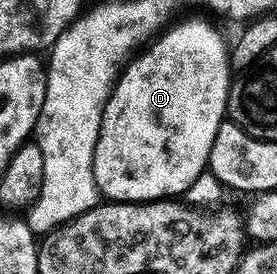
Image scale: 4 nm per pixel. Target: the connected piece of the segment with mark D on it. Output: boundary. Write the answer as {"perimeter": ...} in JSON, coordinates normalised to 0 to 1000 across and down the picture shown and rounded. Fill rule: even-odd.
{"perimeter":[[[675,73],[664,88],[639,91],[635,102],[614,102],[606,99],[585,124],[563,128],[448,245],[430,288],[415,296],[401,354],[390,358],[386,380],[372,391],[365,474],[336,562],[336,650],[357,682],[361,719],[383,723],[390,734],[542,737],[592,723],[646,723],[675,704],[682,679],[697,679],[697,664],[726,631],[751,624],[747,580],[769,547],[769,504],[783,504],[783,474],[809,453],[819,423],[819,328],[841,288],[841,259],[823,234],[827,161],[823,150],[805,150],[801,124],[769,91],[744,88],[733,73]]]}

